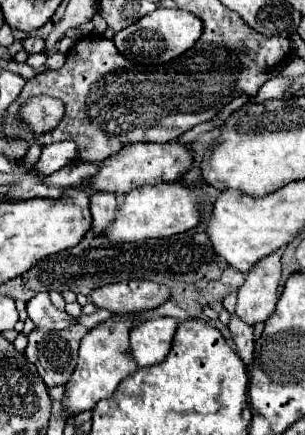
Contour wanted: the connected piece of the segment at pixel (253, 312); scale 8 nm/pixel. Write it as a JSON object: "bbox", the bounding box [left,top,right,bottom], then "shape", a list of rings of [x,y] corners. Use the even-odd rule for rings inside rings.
{"bbox":[236,249,282,323],"shape":[[[282,249],[256,263],[250,269],[244,285],[238,289],[236,315],[244,323],[264,323],[274,313],[278,301],[276,289],[280,283],[280,257]]]}

